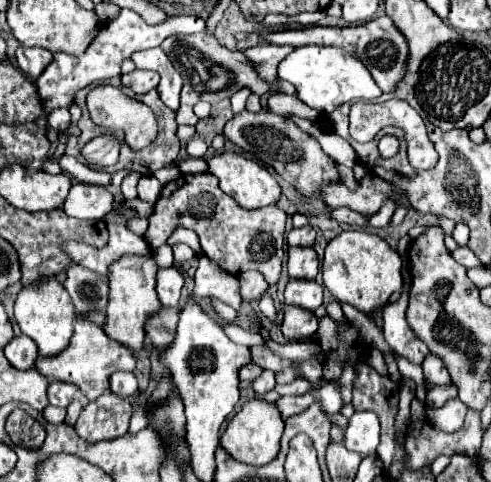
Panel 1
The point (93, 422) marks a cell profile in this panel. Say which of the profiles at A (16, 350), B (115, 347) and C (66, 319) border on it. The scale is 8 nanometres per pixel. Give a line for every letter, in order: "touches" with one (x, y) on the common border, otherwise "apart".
A: apart
B: touches (101, 394)
C: apart

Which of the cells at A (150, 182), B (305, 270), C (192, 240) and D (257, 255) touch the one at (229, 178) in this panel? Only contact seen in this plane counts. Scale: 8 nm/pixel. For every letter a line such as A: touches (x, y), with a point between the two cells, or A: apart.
A: apart
B: apart
C: apart
D: touches (233, 197)

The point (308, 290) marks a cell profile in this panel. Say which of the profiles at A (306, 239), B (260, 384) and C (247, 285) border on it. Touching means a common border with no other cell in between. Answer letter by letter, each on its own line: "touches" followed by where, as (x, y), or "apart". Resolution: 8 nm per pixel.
A: apart
B: apart
C: apart

